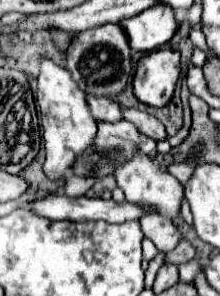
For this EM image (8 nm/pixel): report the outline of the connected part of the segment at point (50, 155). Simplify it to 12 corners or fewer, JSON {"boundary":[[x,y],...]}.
{"boundary":[[41,62],[35,94],[49,180],[97,134],[67,68]]}

